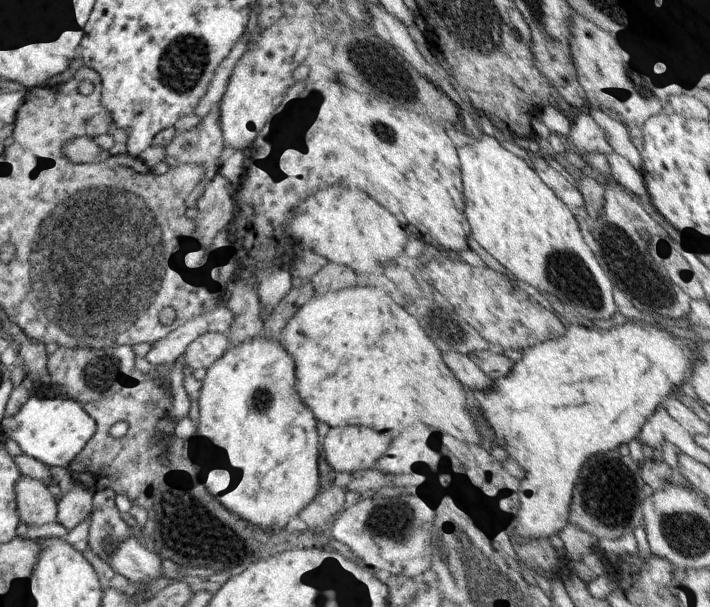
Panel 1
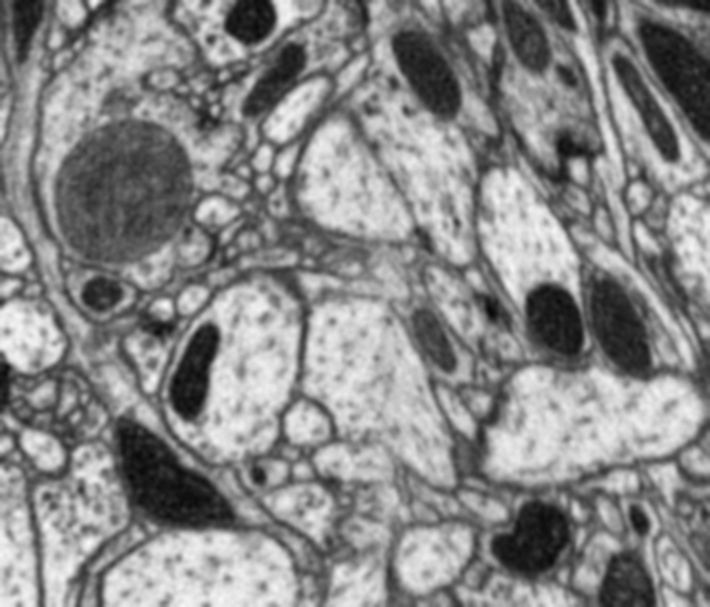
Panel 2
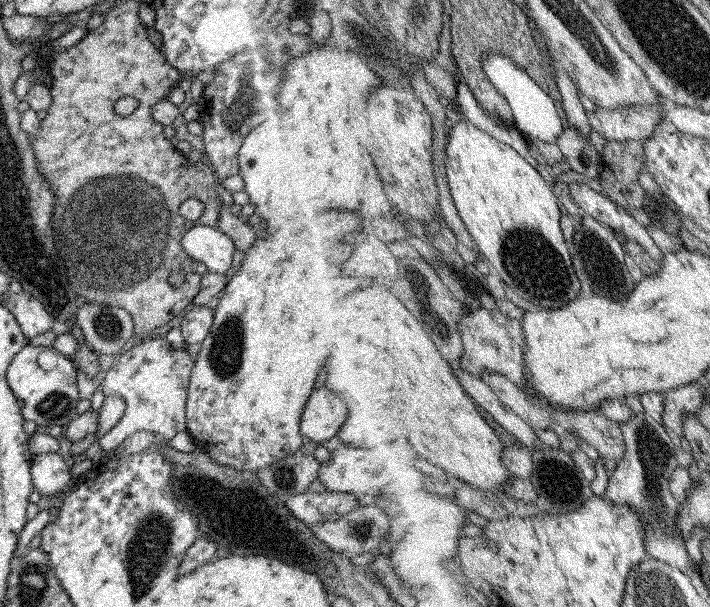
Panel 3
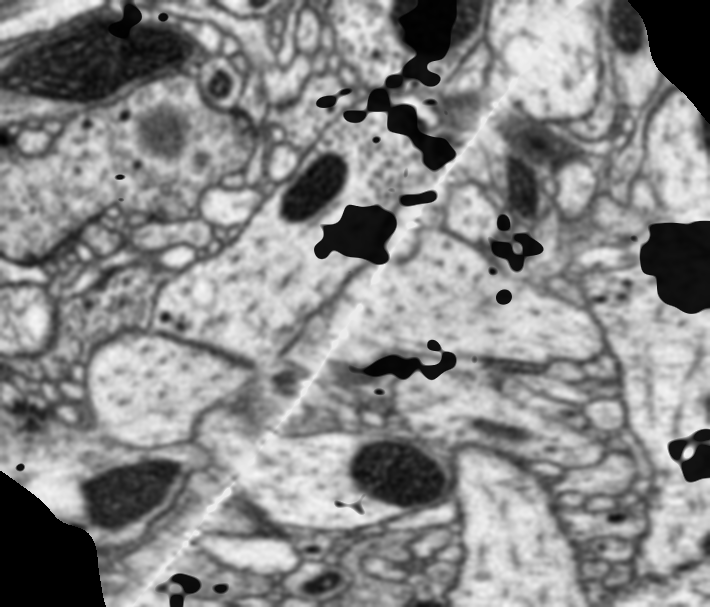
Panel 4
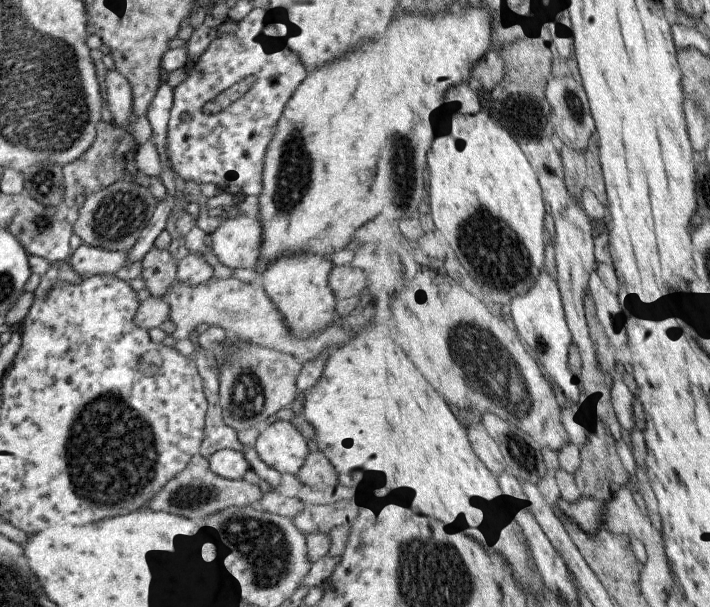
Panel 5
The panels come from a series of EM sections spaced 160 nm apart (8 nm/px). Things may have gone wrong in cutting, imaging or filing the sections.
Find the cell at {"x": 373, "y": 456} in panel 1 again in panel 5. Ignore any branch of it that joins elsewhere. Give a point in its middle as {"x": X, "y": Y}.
{"x": 298, "y": 286}

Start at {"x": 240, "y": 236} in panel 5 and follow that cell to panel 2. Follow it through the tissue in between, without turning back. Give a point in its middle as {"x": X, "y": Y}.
{"x": 216, "y": 211}

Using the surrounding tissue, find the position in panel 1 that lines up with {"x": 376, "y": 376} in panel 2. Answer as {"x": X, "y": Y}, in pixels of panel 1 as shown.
{"x": 394, "y": 368}

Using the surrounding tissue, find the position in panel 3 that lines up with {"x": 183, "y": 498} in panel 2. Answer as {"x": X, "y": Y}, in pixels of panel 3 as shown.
{"x": 218, "y": 531}

